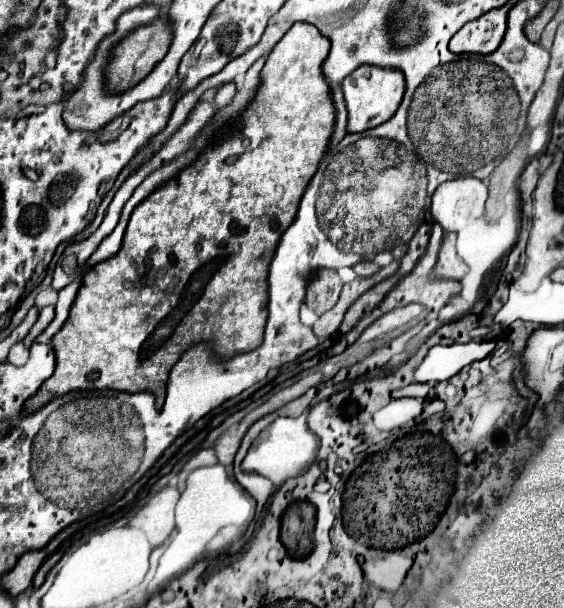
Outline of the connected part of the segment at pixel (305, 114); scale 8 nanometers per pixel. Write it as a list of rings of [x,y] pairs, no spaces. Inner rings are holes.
[[[296,22],[286,34],[284,38],[272,48],[262,72],[260,72],[260,86],[258,92],[254,94],[254,98],[250,100],[250,104],[244,108],[242,114],[238,114],[232,122],[224,124],[216,136],[212,136],[210,144],[198,154],[198,158],[186,166],[184,170],[180,170],[174,178],[170,178],[166,184],[158,186],[146,200],[142,200],[136,210],[130,216],[128,228],[124,232],[124,240],[122,240],[122,248],[118,250],[118,254],[114,254],[112,258],[88,268],[82,274],[82,286],[78,290],[78,296],[70,308],[70,316],[64,322],[64,326],[54,334],[52,338],[52,346],[56,352],[56,370],[54,374],[40,386],[40,390],[30,396],[24,404],[24,414],[30,414],[38,408],[42,408],[46,402],[50,402],[56,396],[62,396],[66,392],[74,392],[74,390],[90,390],[90,388],[112,388],[112,390],[126,390],[126,392],[142,392],[148,390],[156,396],[156,408],[160,410],[160,406],[164,404],[164,396],[166,396],[166,384],[168,384],[168,374],[172,370],[172,366],[178,362],[178,358],[182,356],[182,352],[196,340],[206,340],[214,344],[214,352],[220,358],[228,358],[240,352],[248,352],[254,350],[262,344],[262,336],[264,336],[264,326],[266,326],[266,318],[268,318],[268,268],[270,268],[270,260],[274,258],[276,246],[282,238],[282,234],[286,232],[288,224],[292,224],[292,220],[296,218],[296,210],[300,204],[300,198],[308,186],[308,182],[312,180],[312,176],[318,170],[318,164],[322,160],[322,156],[326,154],[326,148],[330,144],[332,138],[332,130],[334,130],[334,122],[336,122],[336,108],[332,102],[332,94],[328,88],[328,82],[322,74],[322,64],[326,60],[330,52],[330,40],[326,36],[322,36],[314,26],[304,24],[304,22]],[[144,278],[142,288],[146,284],[152,284],[148,292],[142,292],[142,288],[136,288],[136,282]],[[184,330],[200,330],[196,332],[198,338],[192,340],[182,340],[176,344],[174,334],[176,332],[184,332]]]

